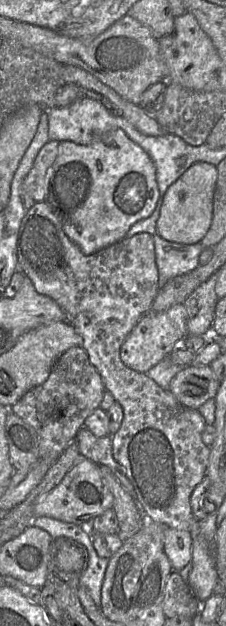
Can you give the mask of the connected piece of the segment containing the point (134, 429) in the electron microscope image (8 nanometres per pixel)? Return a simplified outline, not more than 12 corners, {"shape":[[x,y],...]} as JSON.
{"shape":[[47,202],[18,270],[123,408],[111,436],[143,515],[198,534],[198,410],[120,357],[159,291],[153,235],[84,255]]}

